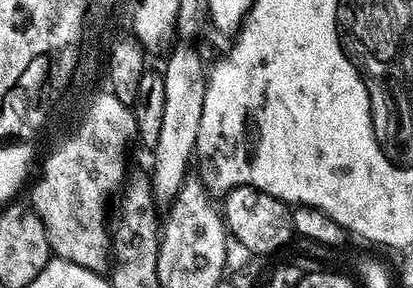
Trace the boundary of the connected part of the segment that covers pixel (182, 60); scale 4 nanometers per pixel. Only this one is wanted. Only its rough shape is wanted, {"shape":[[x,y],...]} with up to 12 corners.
{"shape":[[188,44],[162,67],[166,106],[152,196],[174,202],[189,177],[208,72]]}

